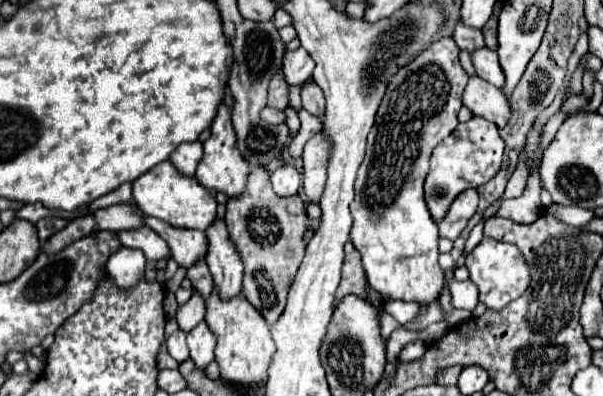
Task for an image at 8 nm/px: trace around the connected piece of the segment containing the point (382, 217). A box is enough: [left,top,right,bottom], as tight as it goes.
[351,37,469,307]

